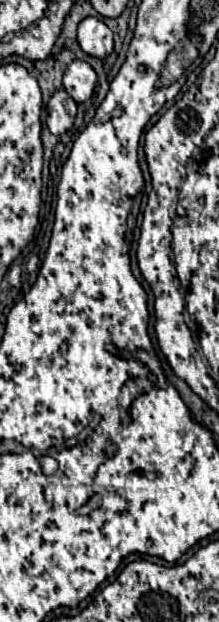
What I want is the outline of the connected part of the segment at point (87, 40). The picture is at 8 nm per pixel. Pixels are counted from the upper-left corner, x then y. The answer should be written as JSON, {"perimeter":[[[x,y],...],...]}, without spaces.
{"perimeter":[[[85,17],[77,29],[79,47],[93,57],[107,57],[113,51],[113,33],[111,29],[95,17]]]}

